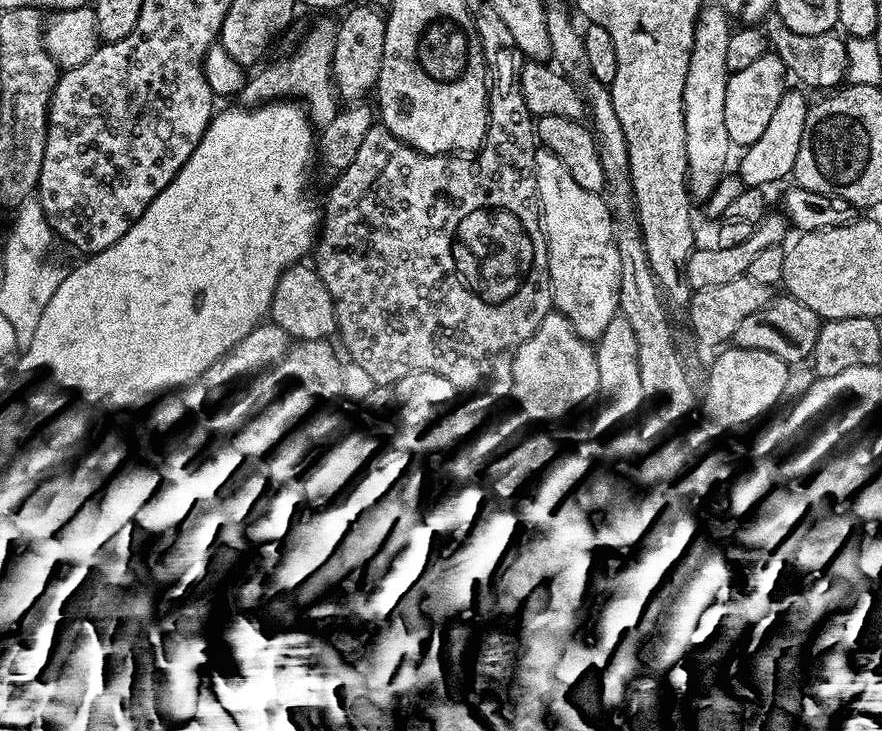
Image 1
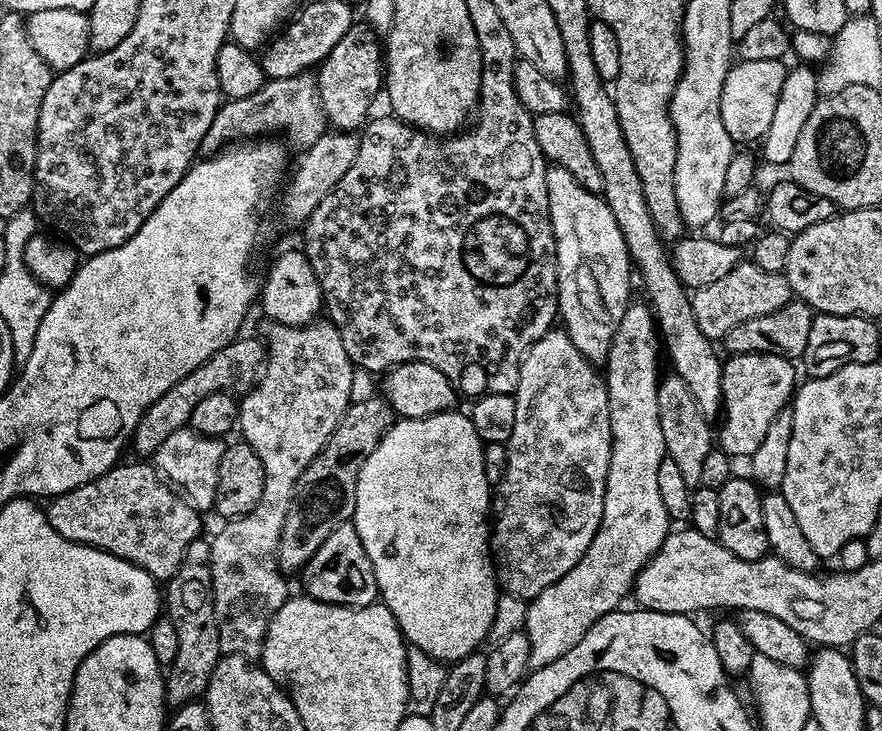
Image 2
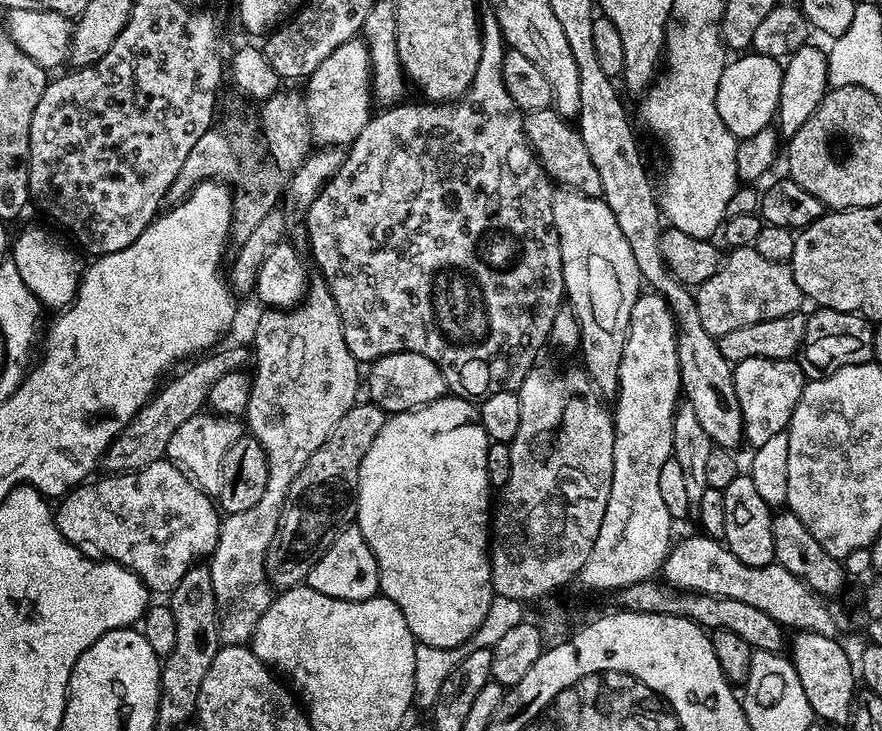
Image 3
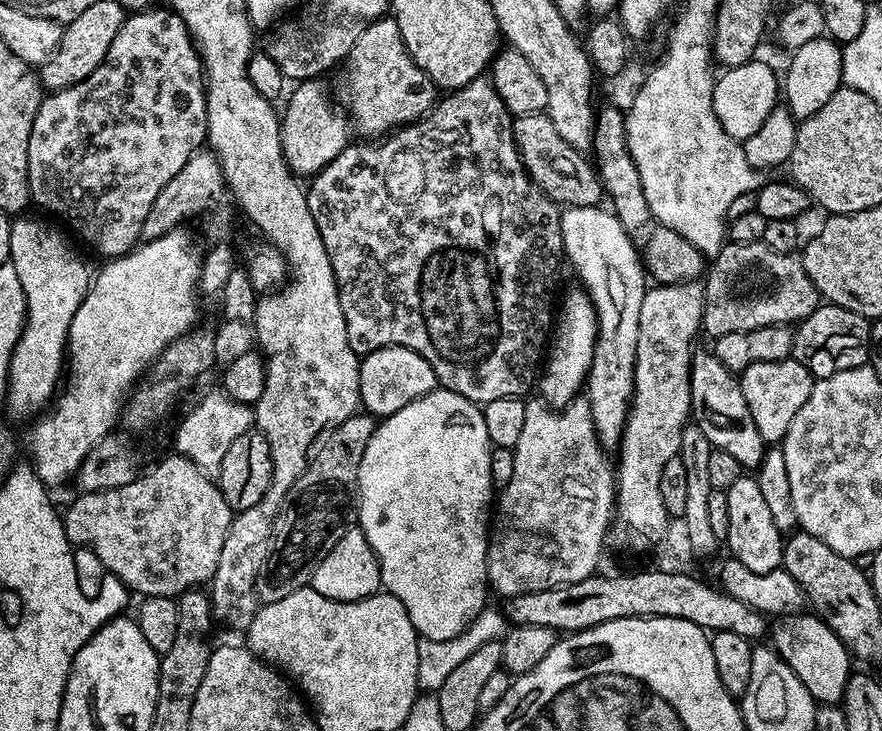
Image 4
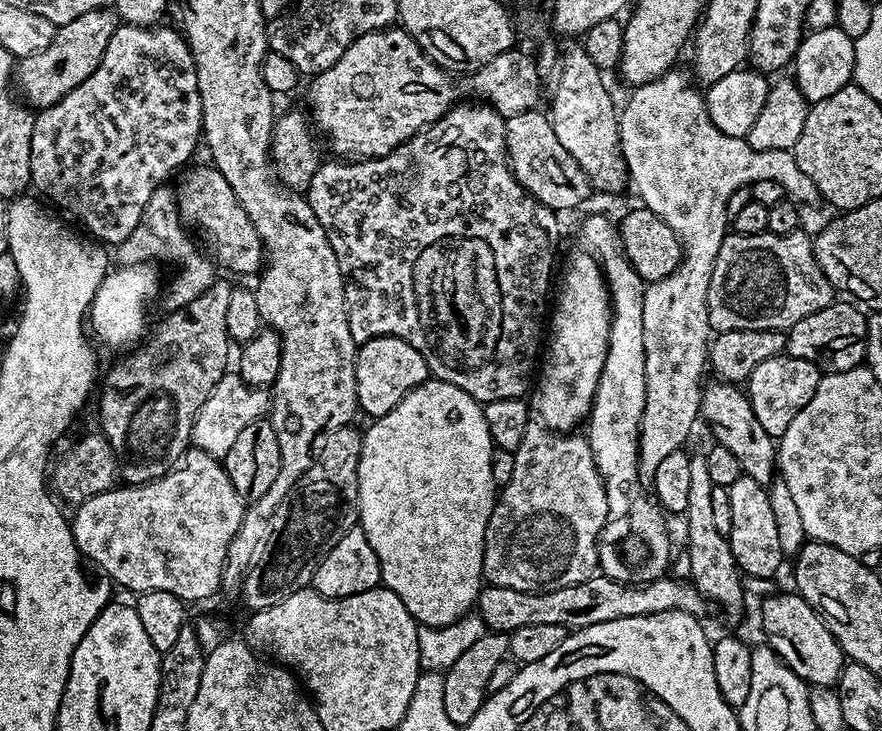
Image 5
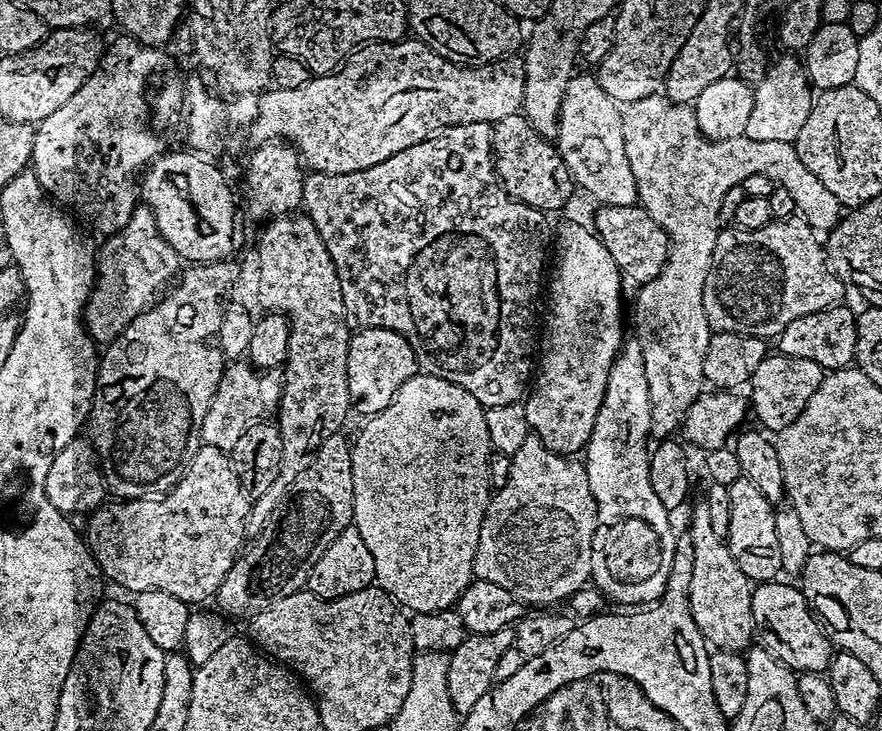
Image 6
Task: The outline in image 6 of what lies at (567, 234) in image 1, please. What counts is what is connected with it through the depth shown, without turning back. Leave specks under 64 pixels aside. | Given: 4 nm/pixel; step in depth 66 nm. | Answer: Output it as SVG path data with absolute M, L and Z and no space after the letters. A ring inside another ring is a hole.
M635 338L625 339L610 370L606 394L594 422L594 430L588 439L588 447L582 456L582 463L590 490L596 502L596 533L592 543L591 583L604 593L605 597L620 604L648 606L659 600L666 590L670 566L673 565L677 533L672 533L670 509L662 506L654 486L650 486L650 437L652 436L652 415L650 414L650 386L646 386L646 362L642 362L640 343Z

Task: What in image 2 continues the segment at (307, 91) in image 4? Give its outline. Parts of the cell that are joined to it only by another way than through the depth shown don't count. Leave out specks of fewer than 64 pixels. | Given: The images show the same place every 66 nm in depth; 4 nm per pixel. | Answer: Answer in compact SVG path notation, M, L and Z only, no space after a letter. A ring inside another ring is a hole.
M353 22L350 30L334 42L334 50L318 66L315 73L318 94L322 102L324 119L333 129L336 130L356 130L369 119L368 111L372 108L372 103L376 100L376 95L382 92L382 77L385 75L386 65L382 59L382 40L376 29L368 27L364 22Z

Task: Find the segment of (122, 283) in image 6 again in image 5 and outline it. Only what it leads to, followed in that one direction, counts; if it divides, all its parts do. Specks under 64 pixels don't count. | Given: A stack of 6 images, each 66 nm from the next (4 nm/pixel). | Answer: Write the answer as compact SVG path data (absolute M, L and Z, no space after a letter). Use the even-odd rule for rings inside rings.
M161 186L154 190L150 202L146 202L146 206L142 210L142 218L138 222L138 226L134 226L134 234L130 234L130 238L123 240L114 252L115 259L117 256L120 259L119 263L124 266L147 265L161 256L162 259L169 260L170 263L180 267L176 272L176 277L172 280L172 289L169 290L168 297L164 300L165 309L168 310L183 308L185 304L201 296L218 280L218 276L216 276L218 268L213 257L208 254L203 256L192 245L192 240L187 234L189 235L181 221L180 209L176 206L173 189Z

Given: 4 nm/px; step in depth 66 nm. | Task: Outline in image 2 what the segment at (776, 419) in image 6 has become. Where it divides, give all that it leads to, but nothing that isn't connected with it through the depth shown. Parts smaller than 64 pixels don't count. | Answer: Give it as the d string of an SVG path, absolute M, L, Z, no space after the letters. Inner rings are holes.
M757 352L729 355L727 359L722 364L722 419L720 428L718 424L718 446L733 458L750 458L754 450L758 450L762 438L766 438L770 422L789 407L798 387L797 365L785 356Z

